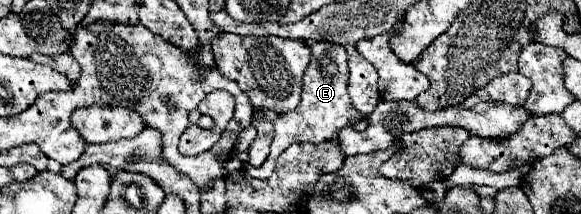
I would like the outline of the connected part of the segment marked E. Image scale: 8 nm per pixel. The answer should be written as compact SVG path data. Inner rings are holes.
M313 43L311 55L313 55L311 63L303 75L301 103L293 111L281 113L275 119L275 137L271 143L271 153L269 153L267 161L261 167L251 167L251 165L245 167L245 171L251 177L267 179L275 169L277 157L293 143L331 141L343 127L349 127L353 121L363 117L363 115L359 115L359 111L355 111L355 107L351 105L351 99L347 95L347 55L345 55L343 47L335 47L335 43Z

